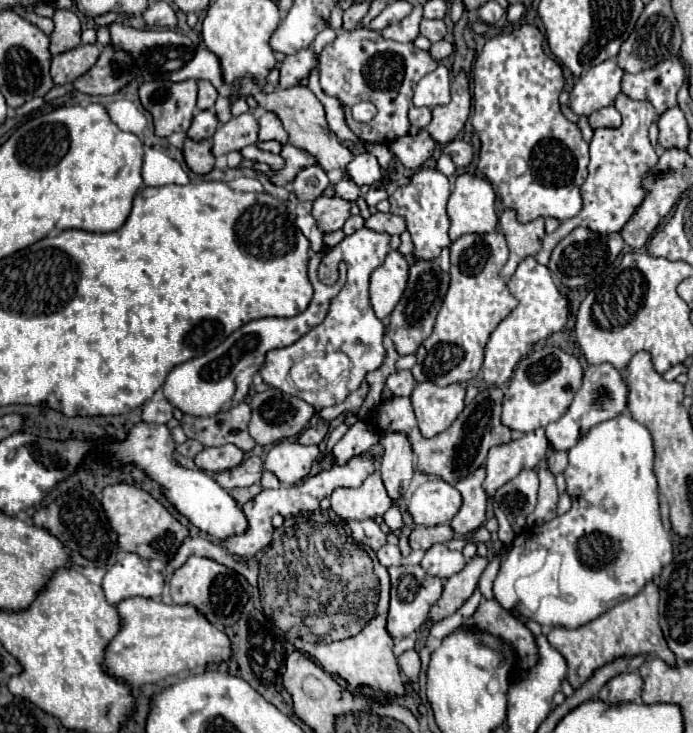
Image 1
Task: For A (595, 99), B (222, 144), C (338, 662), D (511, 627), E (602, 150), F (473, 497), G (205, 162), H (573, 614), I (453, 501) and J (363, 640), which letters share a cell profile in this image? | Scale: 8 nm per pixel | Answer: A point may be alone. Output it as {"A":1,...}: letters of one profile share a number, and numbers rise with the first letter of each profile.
{"A":1,"B":2,"C":3,"D":4,"E":5,"F":6,"G":7,"H":8,"I":9,"J":3}

